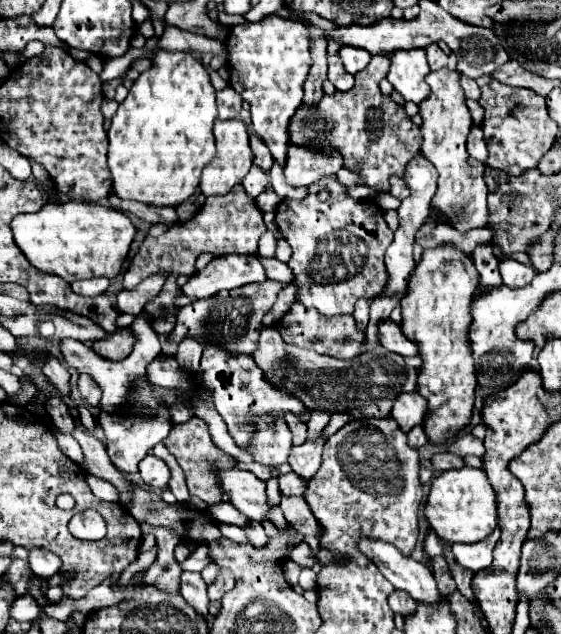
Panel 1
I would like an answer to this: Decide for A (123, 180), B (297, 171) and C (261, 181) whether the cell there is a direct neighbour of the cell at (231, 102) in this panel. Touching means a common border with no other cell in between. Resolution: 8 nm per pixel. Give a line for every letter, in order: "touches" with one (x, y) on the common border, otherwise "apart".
A: touches (216, 105)
B: apart
C: apart

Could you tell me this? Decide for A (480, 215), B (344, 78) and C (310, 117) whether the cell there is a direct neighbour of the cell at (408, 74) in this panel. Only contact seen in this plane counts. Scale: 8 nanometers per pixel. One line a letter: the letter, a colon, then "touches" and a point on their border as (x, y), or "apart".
A: touches (429, 88)
B: apart
C: touches (388, 66)

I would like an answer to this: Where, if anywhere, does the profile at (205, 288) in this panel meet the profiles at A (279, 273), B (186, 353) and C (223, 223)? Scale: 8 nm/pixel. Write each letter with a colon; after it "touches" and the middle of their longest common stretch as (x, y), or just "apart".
A: touches (262, 266)
B: apart
C: touches (237, 253)

